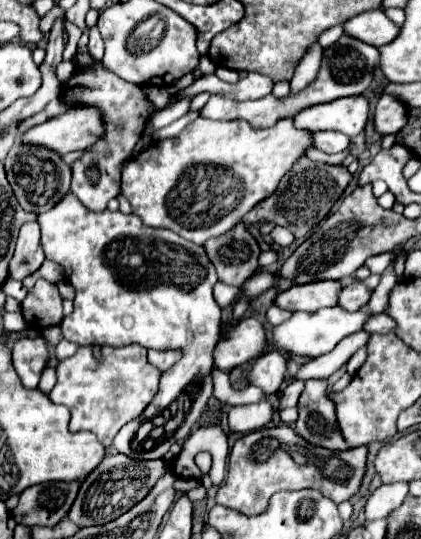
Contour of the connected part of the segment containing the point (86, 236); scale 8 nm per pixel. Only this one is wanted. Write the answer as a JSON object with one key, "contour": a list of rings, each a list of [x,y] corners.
{"contour":[[[68,192],[52,210],[38,216],[38,224],[42,228],[42,250],[48,260],[64,266],[66,280],[74,286],[74,312],[64,316],[60,322],[64,338],[79,347],[93,346],[94,351],[102,346],[122,348],[128,344],[140,344],[147,349],[176,349],[182,352],[182,358],[162,374],[160,388],[148,410],[142,418],[128,422],[114,438],[114,448],[134,460],[154,460],[164,458],[172,444],[180,444],[190,434],[192,426],[200,418],[202,410],[212,396],[212,350],[220,338],[220,306],[214,302],[212,286],[216,284],[216,270],[212,262],[206,258],[202,246],[186,242],[182,236],[170,230],[154,230],[142,224],[136,214],[122,212],[90,212],[84,204]]]}

